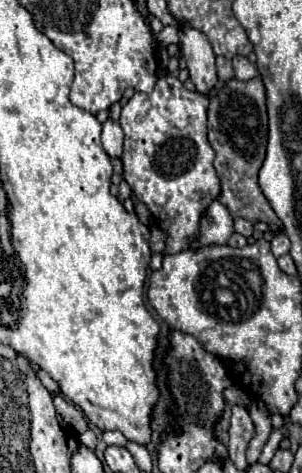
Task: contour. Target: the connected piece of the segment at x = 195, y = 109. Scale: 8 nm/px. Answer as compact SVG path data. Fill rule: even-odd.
M163 76L151 94L135 92L119 118L125 132L123 178L167 232L165 254L187 248L187 242L197 236L205 206L219 196L219 178L213 168L215 152L207 140L207 106L209 100L183 88L179 78Z

